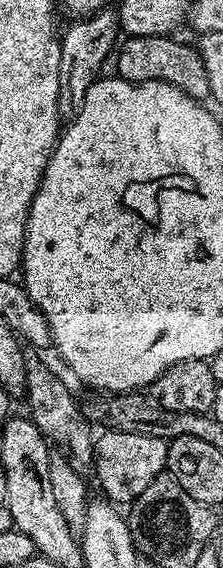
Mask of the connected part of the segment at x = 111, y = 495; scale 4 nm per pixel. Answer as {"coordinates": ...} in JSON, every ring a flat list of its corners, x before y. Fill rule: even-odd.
{"coordinates":[[110,431,96,441,96,470,107,498,114,503,133,501,166,469,167,438,146,431]]}

